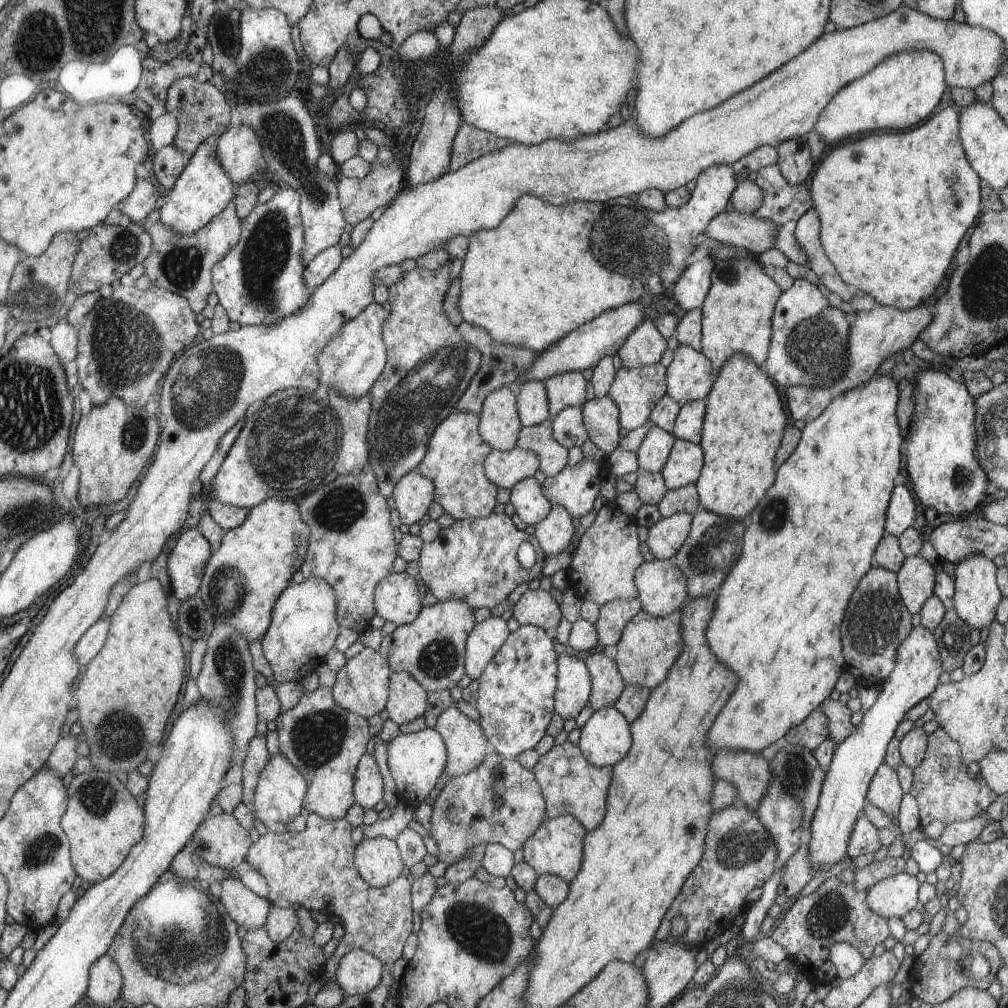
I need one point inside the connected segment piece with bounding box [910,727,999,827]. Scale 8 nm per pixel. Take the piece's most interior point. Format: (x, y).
(945, 792)

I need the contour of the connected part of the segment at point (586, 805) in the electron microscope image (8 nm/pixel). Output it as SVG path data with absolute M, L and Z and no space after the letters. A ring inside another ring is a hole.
M566 741L564 744L554 745L552 750L539 756L533 770L535 778L542 787L543 797L547 801L547 819L573 815L579 819L587 832L600 826L600 822L604 818L606 792L608 792L611 777L614 776L613 767L597 767L583 754L578 745ZM560 758L567 758L570 763L570 768L565 776L559 776L554 772L553 765Z

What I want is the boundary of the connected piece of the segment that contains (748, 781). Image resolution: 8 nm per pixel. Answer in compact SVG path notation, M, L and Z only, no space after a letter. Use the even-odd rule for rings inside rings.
M720 750L712 766L716 766L717 780L730 780L736 786L737 804L756 811L772 782L768 762L750 750Z

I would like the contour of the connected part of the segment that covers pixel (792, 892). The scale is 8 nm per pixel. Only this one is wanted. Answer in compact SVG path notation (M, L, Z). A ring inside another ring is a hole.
M801 844L792 858L786 862L779 894L785 894L794 899L812 878L812 866L810 866L810 860L808 860L808 845Z

